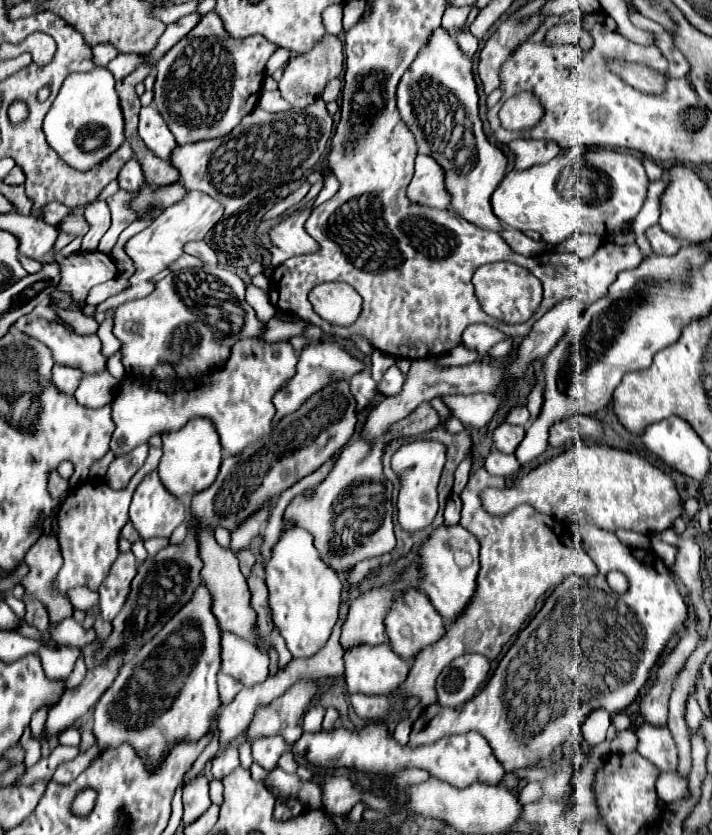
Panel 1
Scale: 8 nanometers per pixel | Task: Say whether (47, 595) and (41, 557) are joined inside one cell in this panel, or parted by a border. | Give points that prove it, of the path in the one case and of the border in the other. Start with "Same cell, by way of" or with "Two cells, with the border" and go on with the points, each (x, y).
Same cell, by way of (46, 579)

